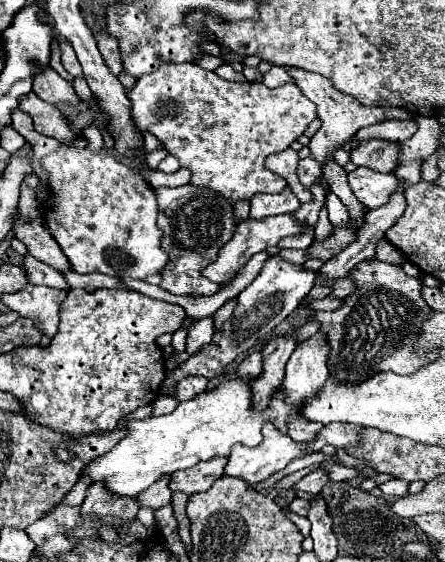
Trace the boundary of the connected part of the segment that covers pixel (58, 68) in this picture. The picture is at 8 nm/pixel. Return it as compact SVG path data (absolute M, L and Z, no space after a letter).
M56 37L53 38L53 42L51 44L51 56L49 65L64 79L68 81L73 81L73 77L63 68L61 63L61 51L59 47L59 42Z

